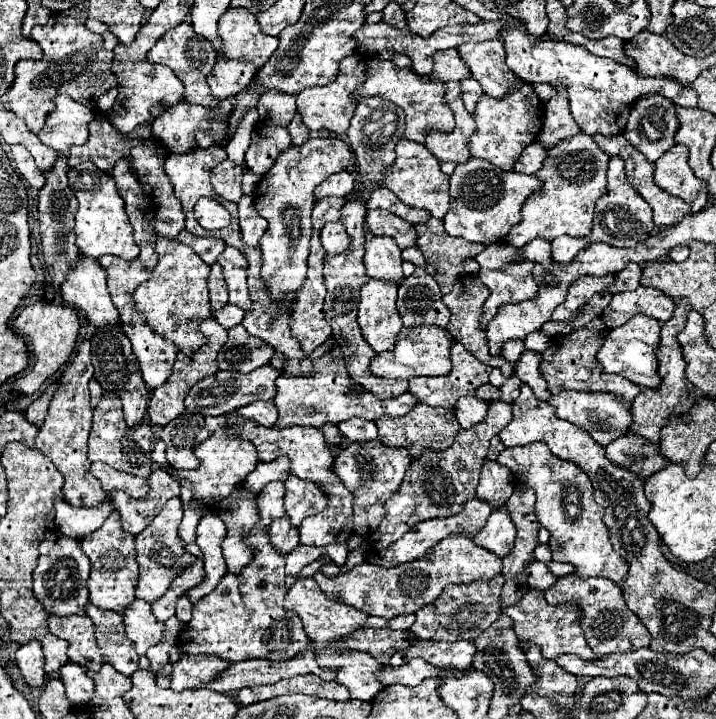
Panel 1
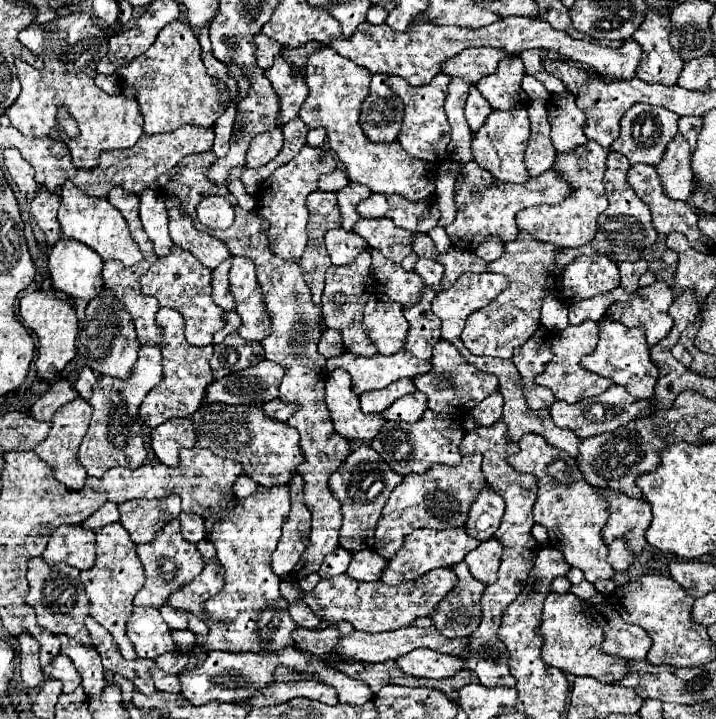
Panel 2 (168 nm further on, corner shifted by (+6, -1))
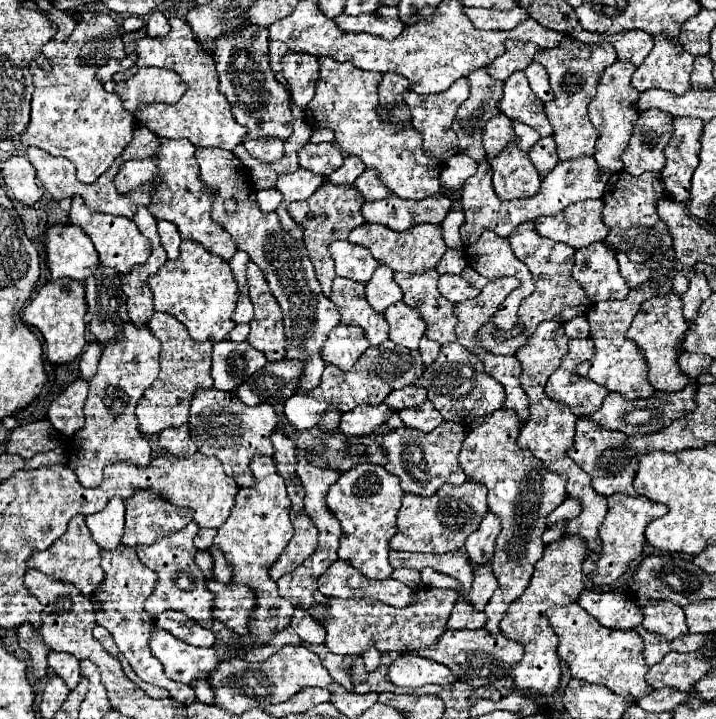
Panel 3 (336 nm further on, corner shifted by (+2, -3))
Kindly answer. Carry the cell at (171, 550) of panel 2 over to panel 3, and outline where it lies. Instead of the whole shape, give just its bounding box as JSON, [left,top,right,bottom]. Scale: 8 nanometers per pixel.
[137,522,241,648]

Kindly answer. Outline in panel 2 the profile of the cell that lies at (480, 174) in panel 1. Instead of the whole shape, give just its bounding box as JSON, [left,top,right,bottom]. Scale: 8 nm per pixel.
[445,162,571,250]

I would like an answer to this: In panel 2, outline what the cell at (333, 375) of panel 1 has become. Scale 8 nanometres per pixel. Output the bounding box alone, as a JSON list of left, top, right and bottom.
[381,392,427,422]

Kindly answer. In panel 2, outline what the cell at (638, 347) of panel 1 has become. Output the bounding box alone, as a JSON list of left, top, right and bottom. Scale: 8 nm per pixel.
[581,320,659,400]

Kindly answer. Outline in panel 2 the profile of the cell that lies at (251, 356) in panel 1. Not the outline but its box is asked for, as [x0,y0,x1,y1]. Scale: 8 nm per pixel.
[211,332,263,380]

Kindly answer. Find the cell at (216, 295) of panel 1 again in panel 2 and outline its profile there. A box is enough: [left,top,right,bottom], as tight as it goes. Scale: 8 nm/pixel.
[211,258,235,310]

